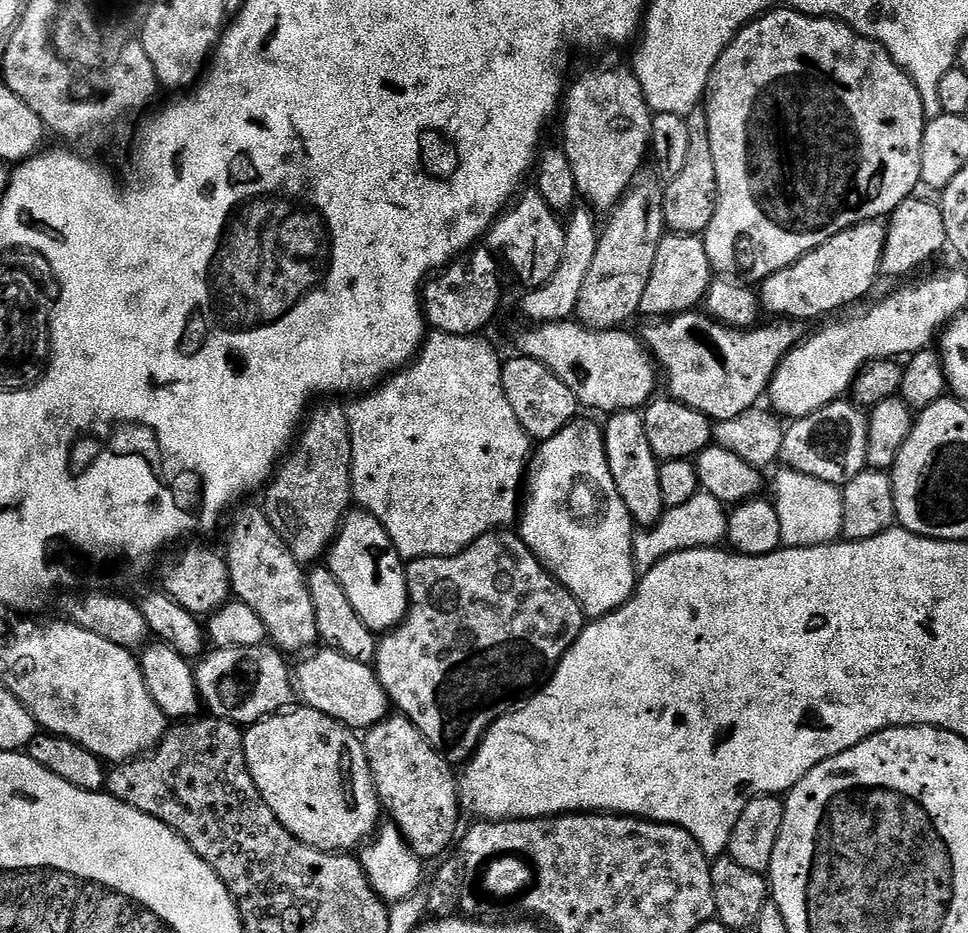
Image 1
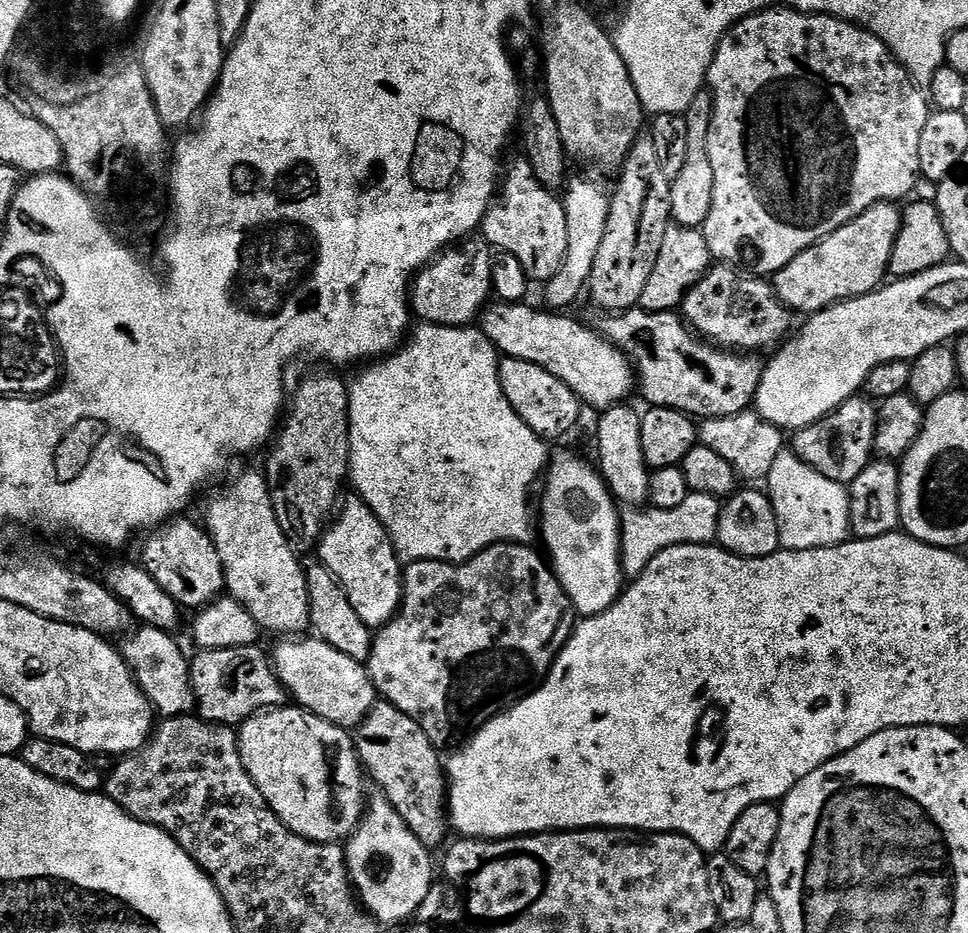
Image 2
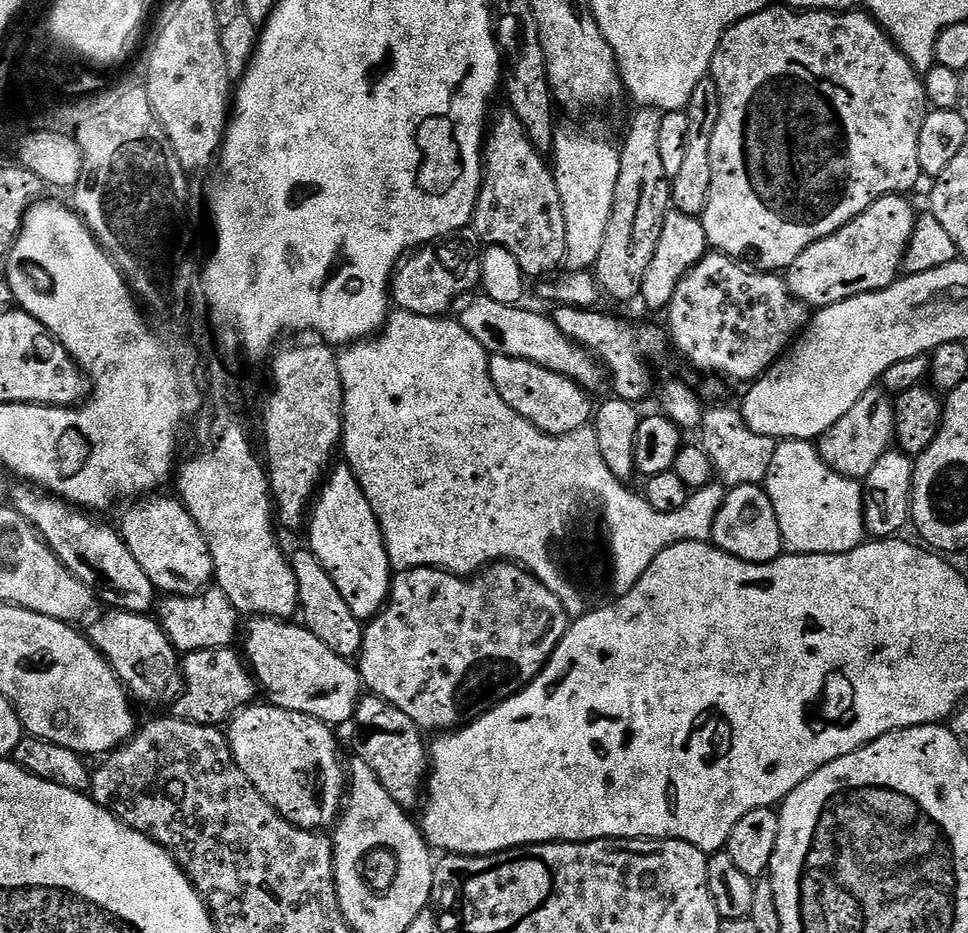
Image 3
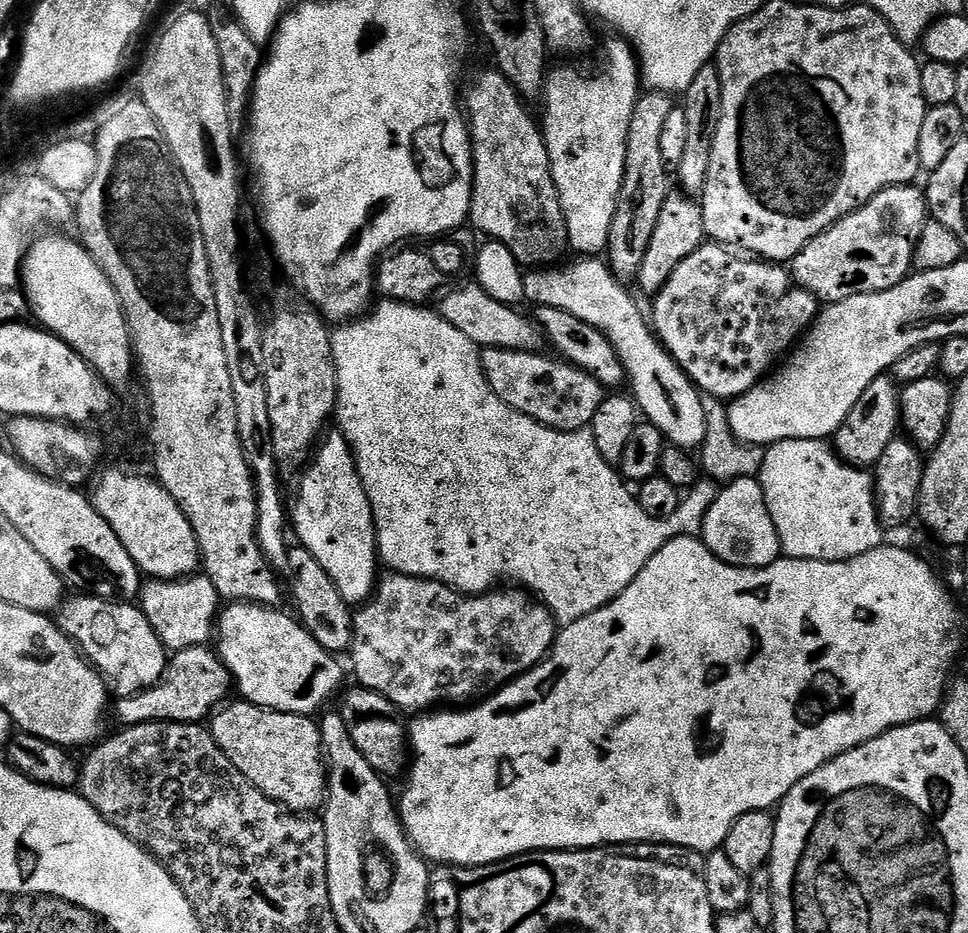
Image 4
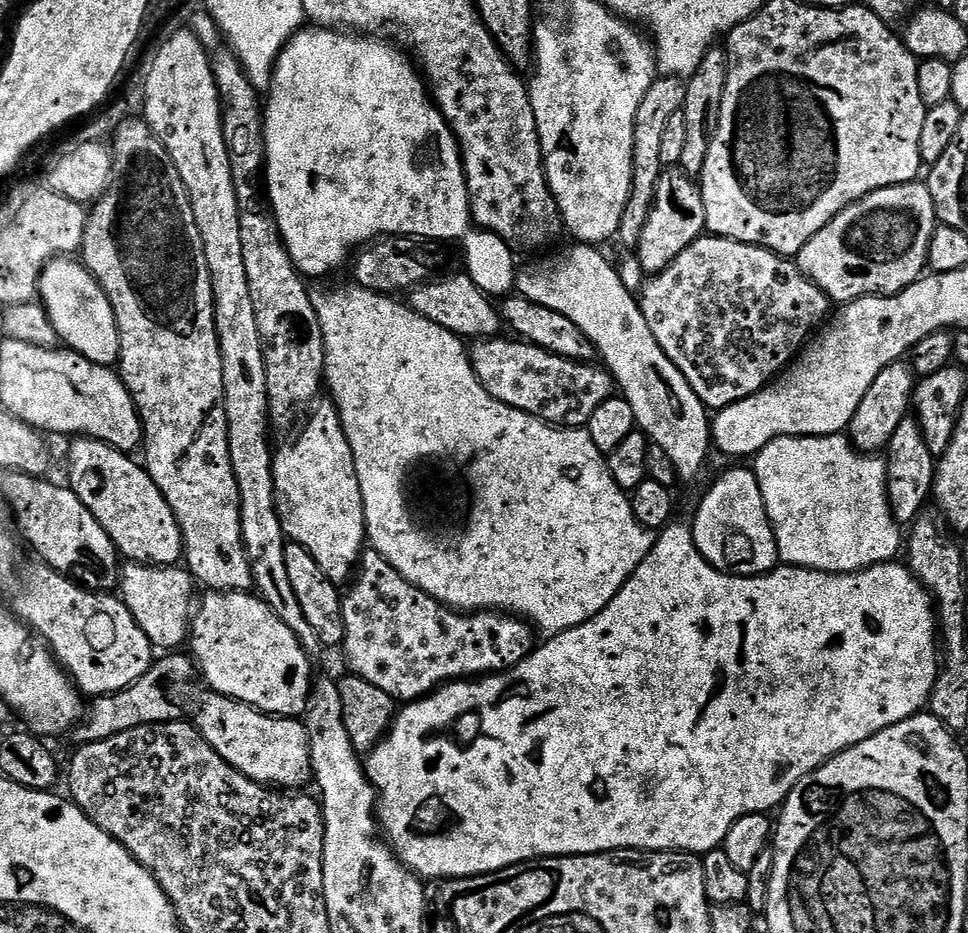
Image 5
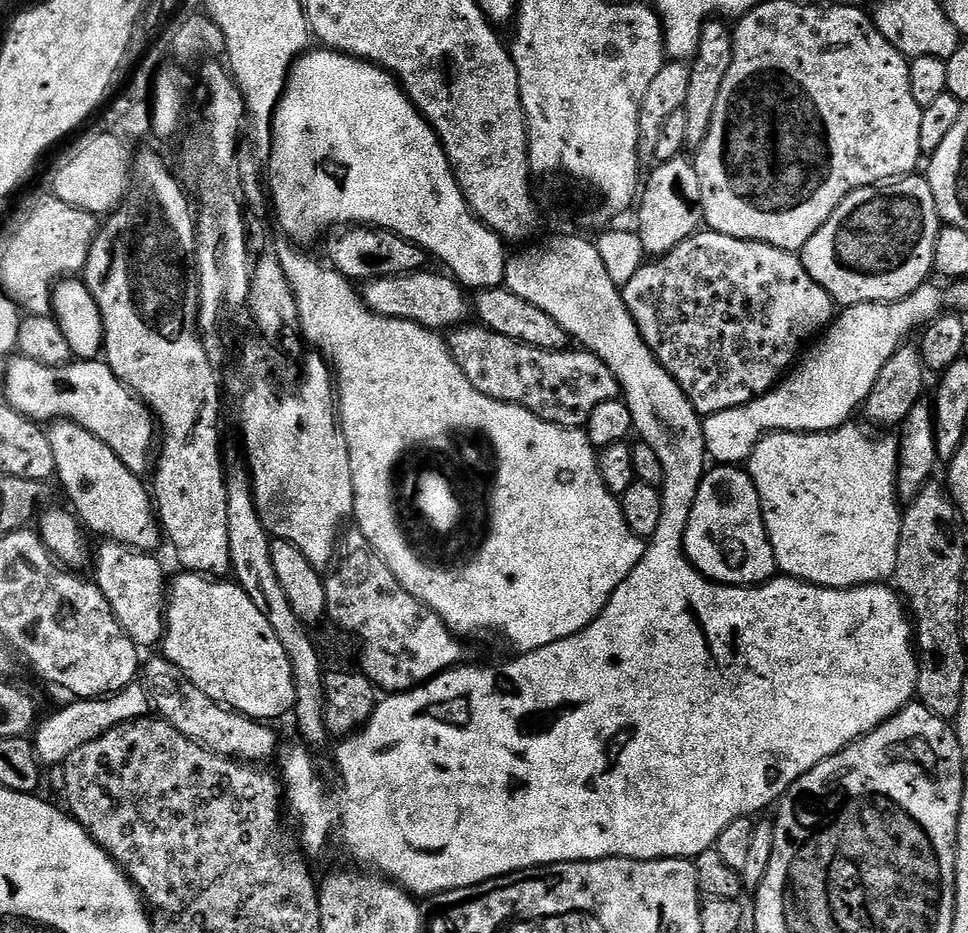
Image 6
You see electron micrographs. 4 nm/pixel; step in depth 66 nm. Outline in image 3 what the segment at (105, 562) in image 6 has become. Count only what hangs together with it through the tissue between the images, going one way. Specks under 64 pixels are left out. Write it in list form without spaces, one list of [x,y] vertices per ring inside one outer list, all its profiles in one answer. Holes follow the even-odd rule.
[[[215,586],[205,588],[196,596],[168,596],[161,599],[158,604],[158,619],[164,633],[180,654],[235,645],[236,631],[242,628],[242,613]]]

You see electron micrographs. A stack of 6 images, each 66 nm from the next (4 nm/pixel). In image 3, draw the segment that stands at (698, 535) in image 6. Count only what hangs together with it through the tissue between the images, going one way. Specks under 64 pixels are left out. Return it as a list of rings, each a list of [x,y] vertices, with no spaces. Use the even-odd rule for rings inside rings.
[[[759,484],[740,485],[721,499],[720,509],[712,523],[711,543],[739,560],[765,564],[777,560],[785,551],[778,517],[765,489]]]

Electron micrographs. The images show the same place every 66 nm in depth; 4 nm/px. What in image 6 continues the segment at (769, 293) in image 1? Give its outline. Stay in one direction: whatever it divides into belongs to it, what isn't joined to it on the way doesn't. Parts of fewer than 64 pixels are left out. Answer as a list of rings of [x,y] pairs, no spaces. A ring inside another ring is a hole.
[[[920,174],[895,176],[880,184],[871,184],[851,192],[830,214],[830,218],[806,242],[799,253],[810,278],[825,288],[833,301],[840,306],[853,304],[886,304],[905,300],[918,290],[934,272],[934,246],[940,233],[942,221],[938,206],[934,206],[934,194],[930,194],[927,179]]]

